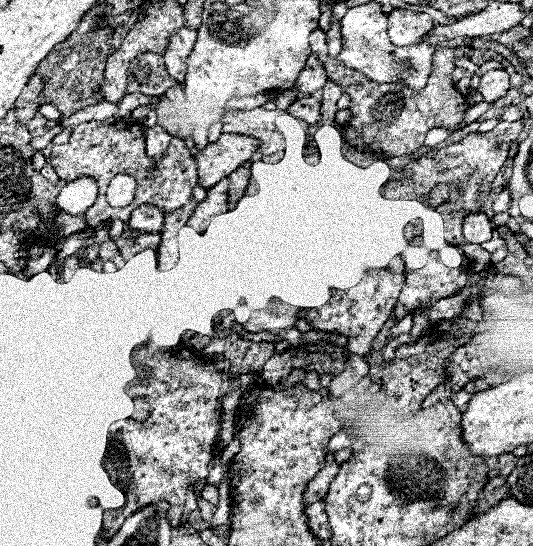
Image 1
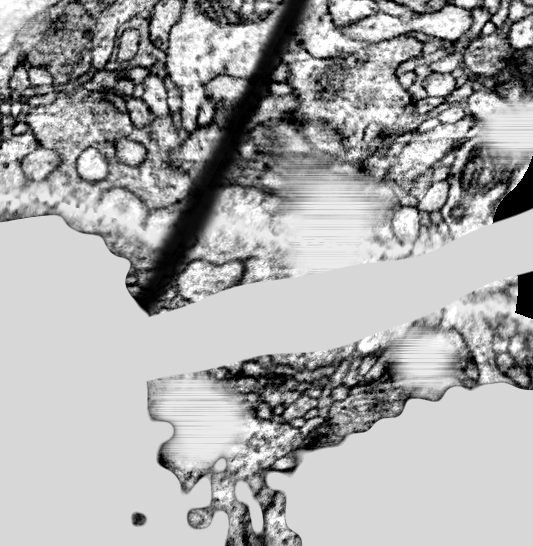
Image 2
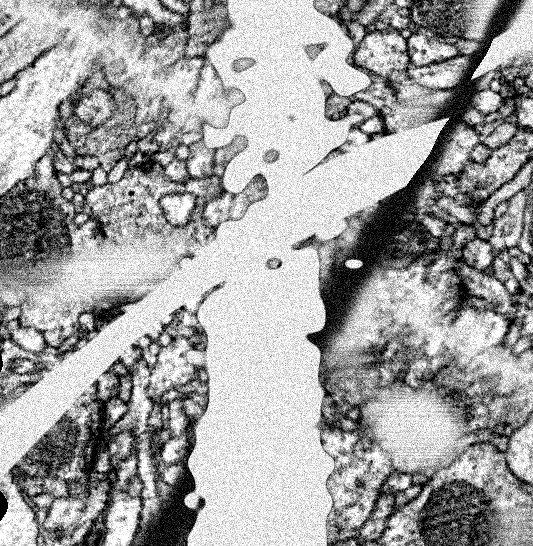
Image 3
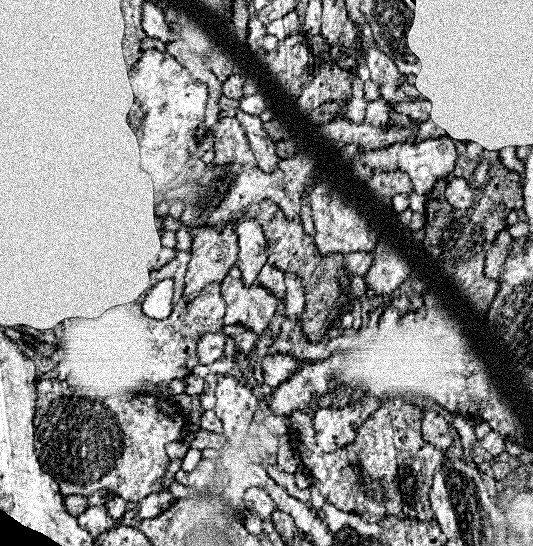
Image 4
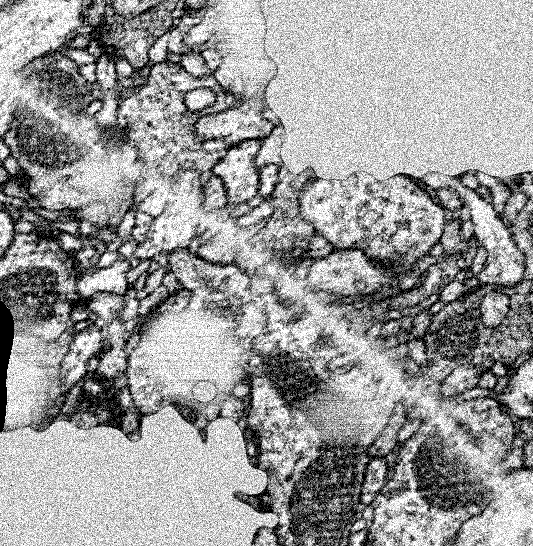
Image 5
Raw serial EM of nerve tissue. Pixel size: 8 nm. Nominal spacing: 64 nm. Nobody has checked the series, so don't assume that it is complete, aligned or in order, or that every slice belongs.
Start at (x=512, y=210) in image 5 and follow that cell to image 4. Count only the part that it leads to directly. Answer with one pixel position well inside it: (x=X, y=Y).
(x=377, y=112)

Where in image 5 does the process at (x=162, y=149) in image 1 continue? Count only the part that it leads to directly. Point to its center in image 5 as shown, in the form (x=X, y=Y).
(x=194, y=64)

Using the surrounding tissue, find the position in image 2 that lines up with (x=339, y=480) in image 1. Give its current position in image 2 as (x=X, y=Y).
(x=272, y=500)

